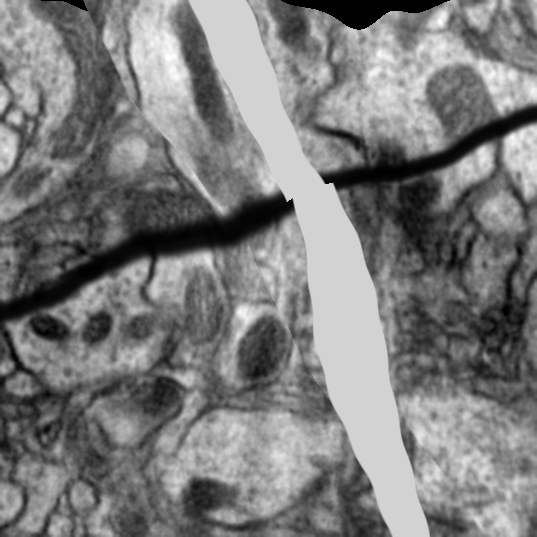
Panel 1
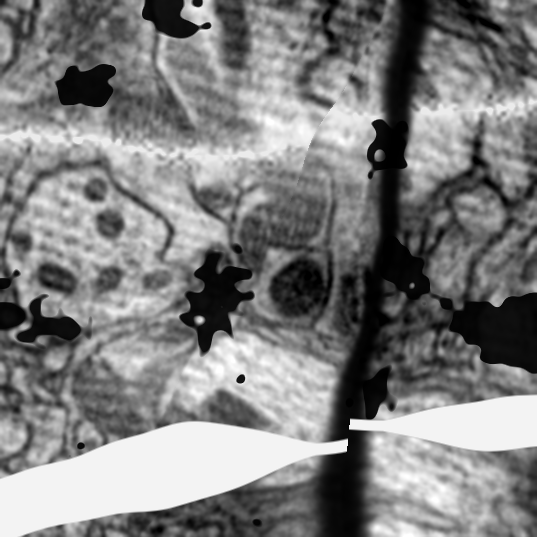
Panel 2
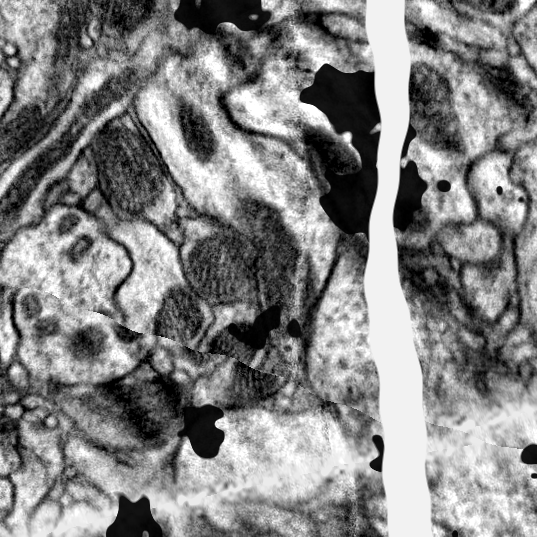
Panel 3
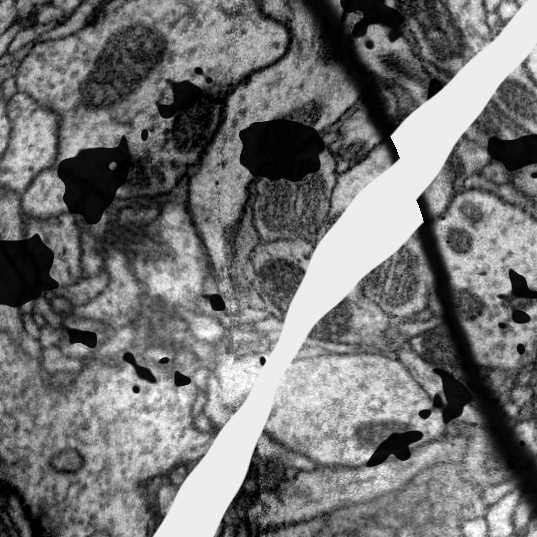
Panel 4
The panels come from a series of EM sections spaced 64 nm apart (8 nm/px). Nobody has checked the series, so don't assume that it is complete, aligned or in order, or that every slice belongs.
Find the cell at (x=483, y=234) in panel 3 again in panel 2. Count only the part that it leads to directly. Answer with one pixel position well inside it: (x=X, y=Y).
(x=481, y=212)

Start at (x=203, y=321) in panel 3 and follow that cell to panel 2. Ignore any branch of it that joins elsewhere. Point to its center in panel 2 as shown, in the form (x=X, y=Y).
(x=201, y=248)

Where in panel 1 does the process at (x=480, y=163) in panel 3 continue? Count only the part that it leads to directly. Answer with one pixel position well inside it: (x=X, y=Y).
(x=524, y=154)

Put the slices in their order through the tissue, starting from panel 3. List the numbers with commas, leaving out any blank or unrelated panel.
3, 4, 1, 2

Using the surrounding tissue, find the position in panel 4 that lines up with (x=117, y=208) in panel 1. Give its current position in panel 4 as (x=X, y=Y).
(x=397, y=101)

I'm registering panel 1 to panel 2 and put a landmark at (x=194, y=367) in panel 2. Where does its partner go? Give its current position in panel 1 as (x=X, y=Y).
(x=168, y=462)

